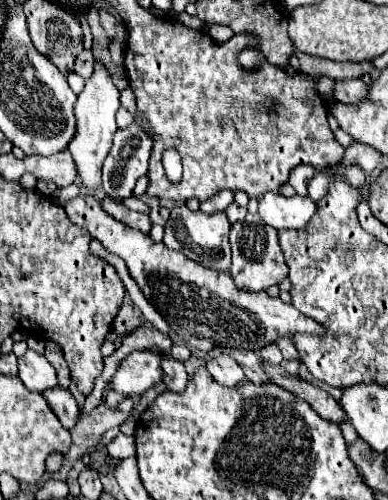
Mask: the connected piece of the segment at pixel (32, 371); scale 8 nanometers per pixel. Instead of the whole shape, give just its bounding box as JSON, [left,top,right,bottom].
[19,349,57,393]

